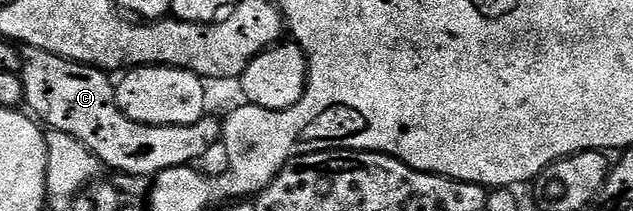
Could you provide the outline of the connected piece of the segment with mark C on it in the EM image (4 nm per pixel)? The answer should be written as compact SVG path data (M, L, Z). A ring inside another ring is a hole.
M33 46L23 47L19 51L19 55L20 68L18 73L24 85L27 109L49 131L57 130L76 137L107 169L109 166L110 169L117 170L117 175L132 175L136 178L151 179L153 176L161 174L163 170L169 170L175 166L192 166L215 142L217 145L221 141L221 123L215 122L211 116L199 118L194 124L182 124L181 126L155 126L154 124L142 124L130 120L130 116L126 116L118 108L113 79L108 79L111 77L96 66L72 62L68 58L51 54L42 48L34 48Z

